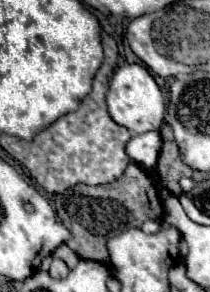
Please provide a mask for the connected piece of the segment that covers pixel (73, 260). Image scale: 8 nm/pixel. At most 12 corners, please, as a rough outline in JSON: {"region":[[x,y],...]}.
{"region":[[60,245],[52,257],[62,259],[69,269],[80,261],[76,253]]}

